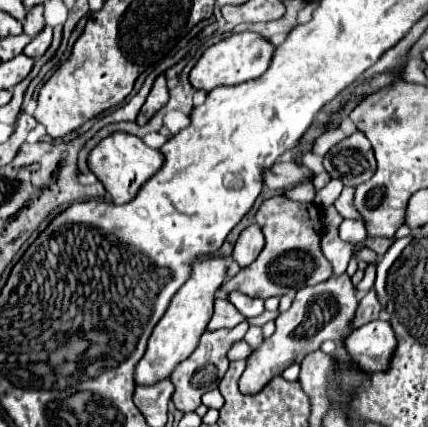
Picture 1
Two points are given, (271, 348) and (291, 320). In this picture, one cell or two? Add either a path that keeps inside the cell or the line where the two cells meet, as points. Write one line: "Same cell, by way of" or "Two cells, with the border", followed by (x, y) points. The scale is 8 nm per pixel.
Same cell, by way of (280, 339)

